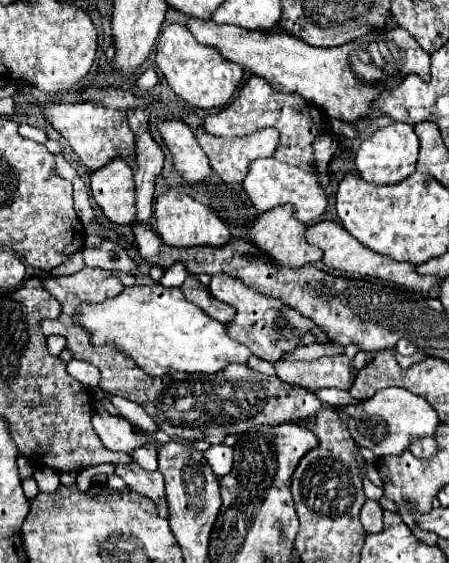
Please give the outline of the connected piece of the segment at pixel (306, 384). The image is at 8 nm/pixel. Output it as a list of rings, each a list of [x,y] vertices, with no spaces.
[[[358,352],[354,358],[348,358],[346,354],[334,356],[334,358],[320,358],[312,362],[300,362],[300,360],[280,360],[274,364],[276,376],[292,386],[300,386],[304,390],[320,390],[320,388],[338,388],[348,390],[350,388],[350,364],[356,366],[356,370],[362,370],[366,364],[370,364],[374,356],[368,352]]]

